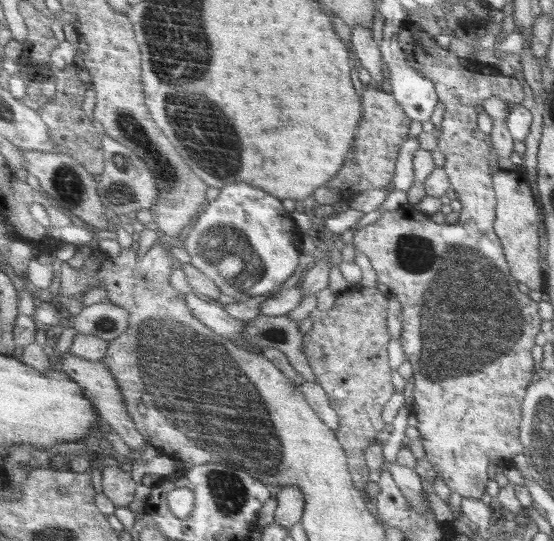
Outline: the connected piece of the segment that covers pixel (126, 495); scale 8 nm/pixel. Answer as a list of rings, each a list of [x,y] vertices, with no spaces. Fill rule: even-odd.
[[[99,465],[102,471],[102,492],[116,505],[128,506],[133,501],[137,483],[131,479],[127,471],[121,471],[117,466]]]

